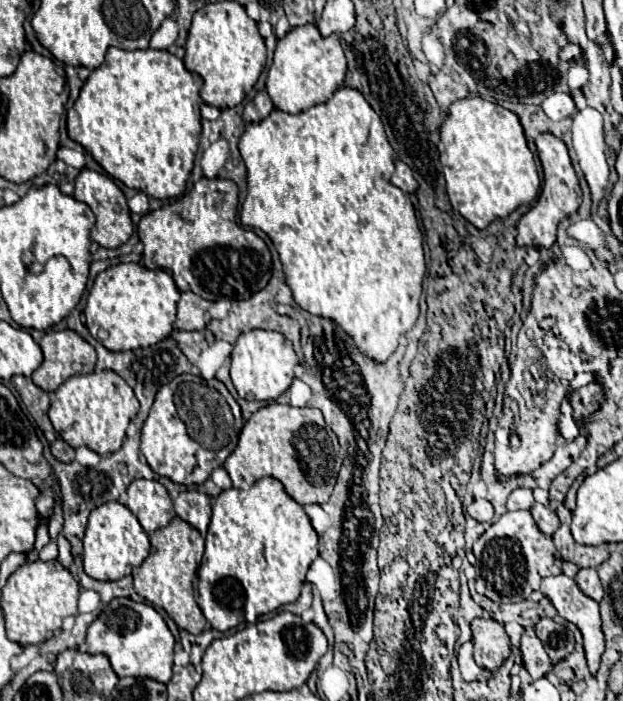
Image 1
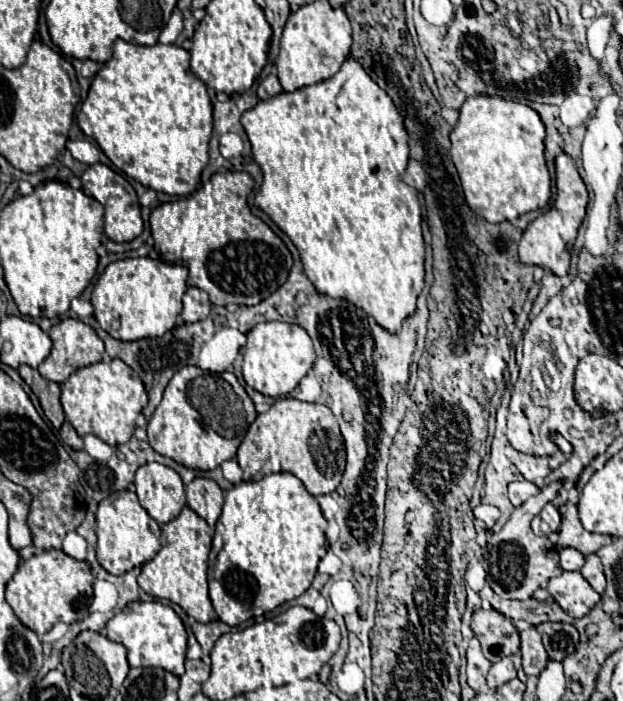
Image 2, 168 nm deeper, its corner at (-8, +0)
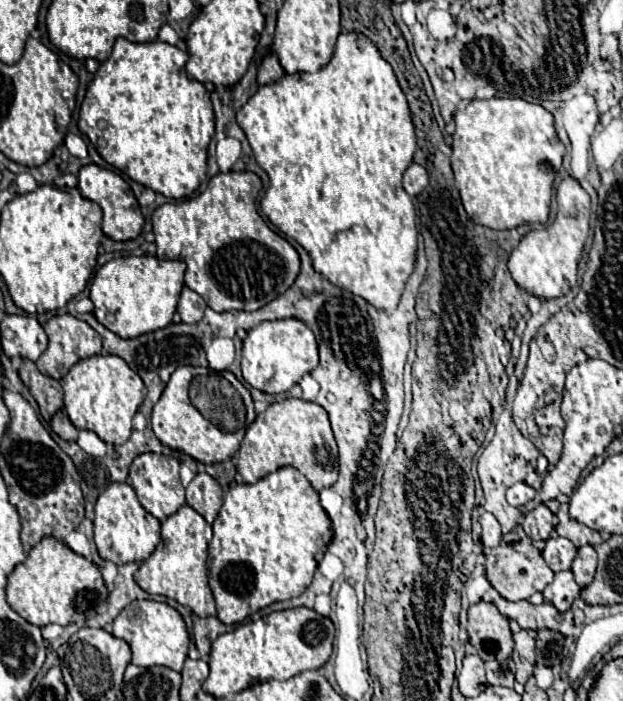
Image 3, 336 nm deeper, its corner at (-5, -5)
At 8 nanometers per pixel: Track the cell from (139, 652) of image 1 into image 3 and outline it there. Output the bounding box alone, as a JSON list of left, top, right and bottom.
[113,601,189,671]

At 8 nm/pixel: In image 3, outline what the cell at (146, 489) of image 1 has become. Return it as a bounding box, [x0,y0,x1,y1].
[129,453,185,521]

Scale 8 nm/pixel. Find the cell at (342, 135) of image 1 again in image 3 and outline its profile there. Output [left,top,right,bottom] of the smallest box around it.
[237,31,417,309]

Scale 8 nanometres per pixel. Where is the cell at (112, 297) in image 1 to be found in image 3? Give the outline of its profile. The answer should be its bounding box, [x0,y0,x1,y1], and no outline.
[89,255,183,339]

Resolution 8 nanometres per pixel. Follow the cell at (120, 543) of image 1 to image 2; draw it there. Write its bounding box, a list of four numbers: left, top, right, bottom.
[96,490,160,576]

